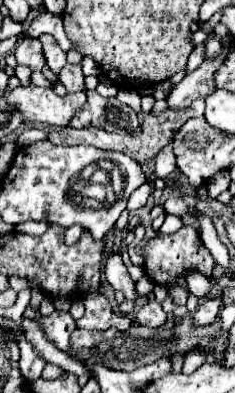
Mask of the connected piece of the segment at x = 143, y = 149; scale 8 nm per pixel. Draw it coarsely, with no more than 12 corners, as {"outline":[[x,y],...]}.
{"outline":[[205,101],[149,113],[141,131],[117,135],[89,129],[51,129],[57,145],[93,145],[119,151],[139,165],[151,161]]}

